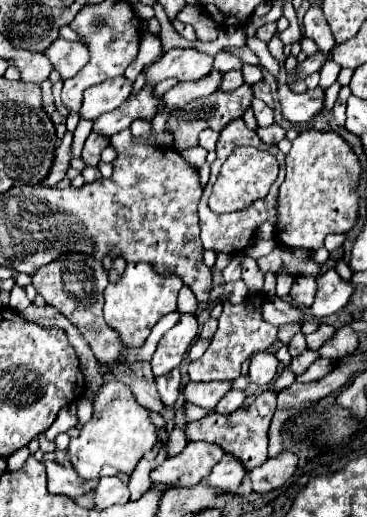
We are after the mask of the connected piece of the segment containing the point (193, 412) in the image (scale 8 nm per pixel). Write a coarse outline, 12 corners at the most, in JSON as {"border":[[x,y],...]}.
{"border":[[191,403],[183,405],[185,419],[197,421],[213,411],[201,411]]}

